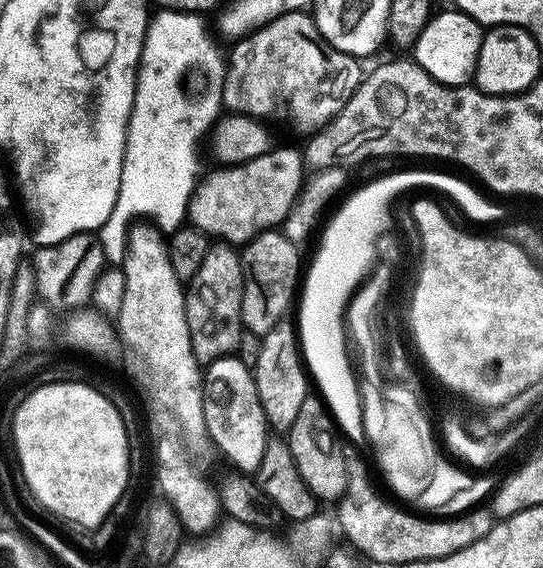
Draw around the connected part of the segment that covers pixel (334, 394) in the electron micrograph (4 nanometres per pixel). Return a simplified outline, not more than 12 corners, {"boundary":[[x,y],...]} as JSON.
{"boundary":[[390,173],[330,214],[297,301],[310,380],[344,434],[363,423],[345,314],[372,272]]}

